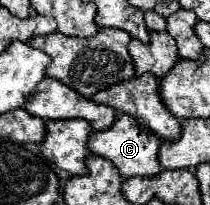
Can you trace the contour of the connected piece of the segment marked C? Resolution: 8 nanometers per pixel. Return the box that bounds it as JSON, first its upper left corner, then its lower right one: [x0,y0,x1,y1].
[87,113,161,177]

